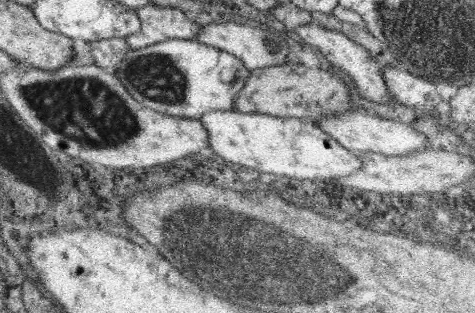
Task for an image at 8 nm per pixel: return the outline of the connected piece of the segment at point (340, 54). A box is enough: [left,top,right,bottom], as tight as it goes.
[293,24,395,103]

